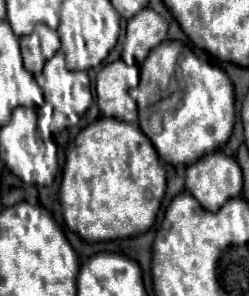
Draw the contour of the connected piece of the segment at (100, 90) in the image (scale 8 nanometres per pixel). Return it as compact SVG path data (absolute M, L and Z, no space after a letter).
M122 59L100 69L96 77L96 95L104 117L114 117L128 123L138 121L137 105L130 99L128 91L138 86L139 76L139 65L124 65Z

